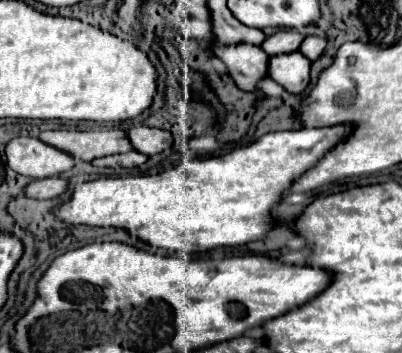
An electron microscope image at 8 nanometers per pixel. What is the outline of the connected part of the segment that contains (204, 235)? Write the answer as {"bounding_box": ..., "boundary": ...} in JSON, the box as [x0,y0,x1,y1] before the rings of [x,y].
{"bounding_box":[52,126,348,254],"boundary":[[[348,126],[270,132],[250,146],[158,174],[82,182],[74,188],[70,200],[56,206],[52,214],[66,224],[122,228],[150,246],[184,254],[242,246],[260,240],[272,228],[272,210],[280,192],[348,132]]]}

